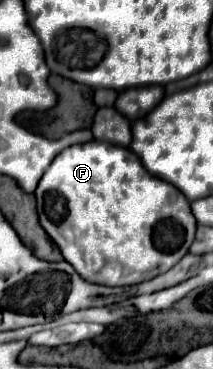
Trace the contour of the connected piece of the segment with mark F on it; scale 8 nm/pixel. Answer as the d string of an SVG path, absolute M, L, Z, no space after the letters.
M105 141L79 143L59 153L41 177L35 197L39 221L49 237L59 245L65 261L71 263L85 281L109 287L135 285L167 273L189 253L197 231L191 203L175 185L153 177L131 149L109 145Z

